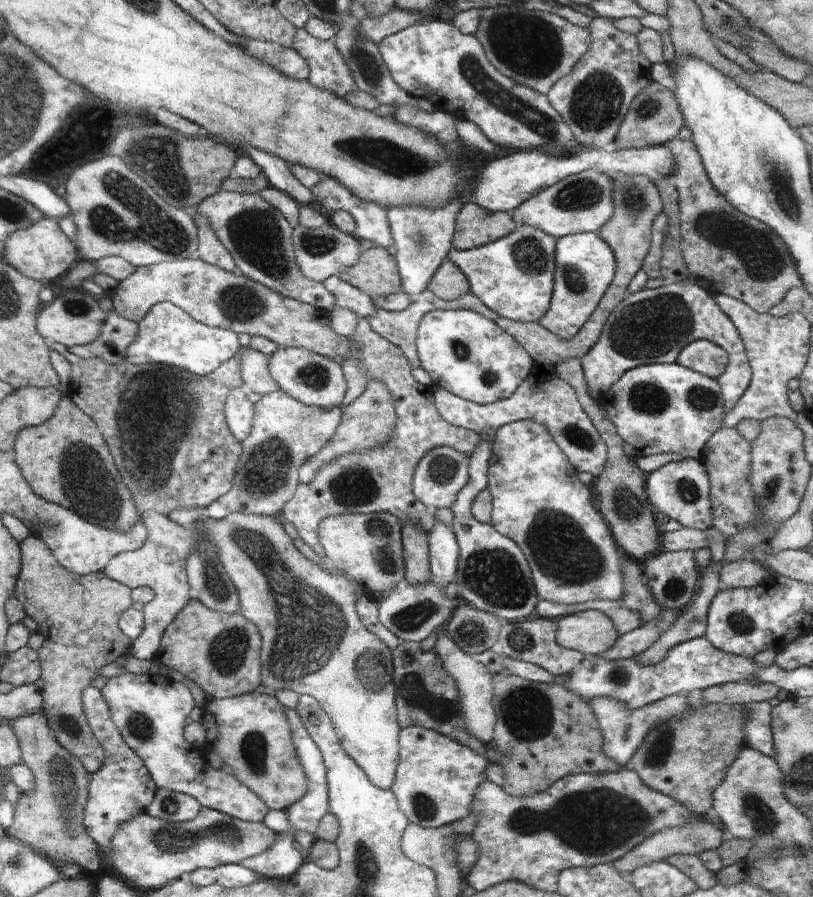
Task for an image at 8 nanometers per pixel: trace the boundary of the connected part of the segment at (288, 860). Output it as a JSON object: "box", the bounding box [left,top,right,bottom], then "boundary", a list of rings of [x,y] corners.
{"box":[241,832,302,879],"boundary":[[[291,832],[277,833],[275,845],[266,853],[260,853],[241,862],[243,867],[256,871],[260,878],[290,879],[290,876],[302,868],[302,854],[292,844]]]}

